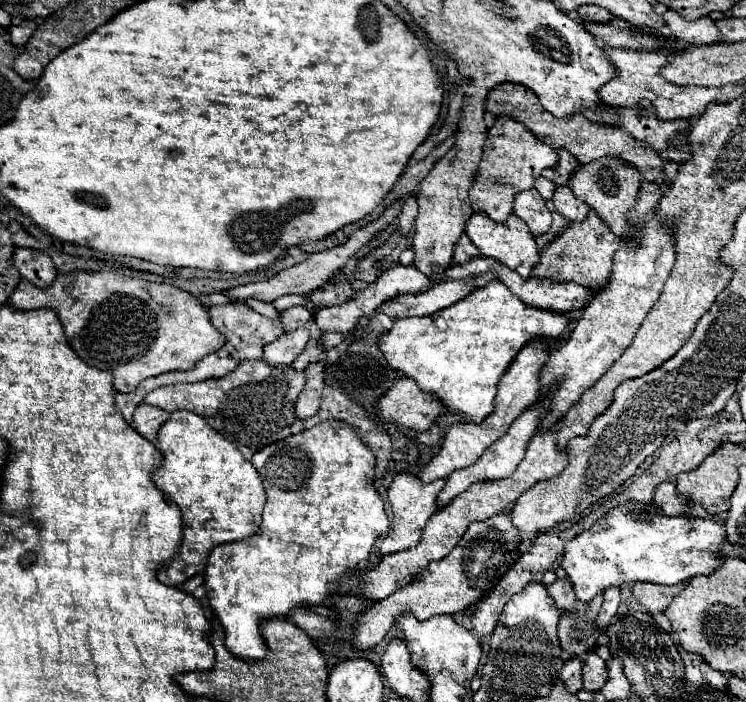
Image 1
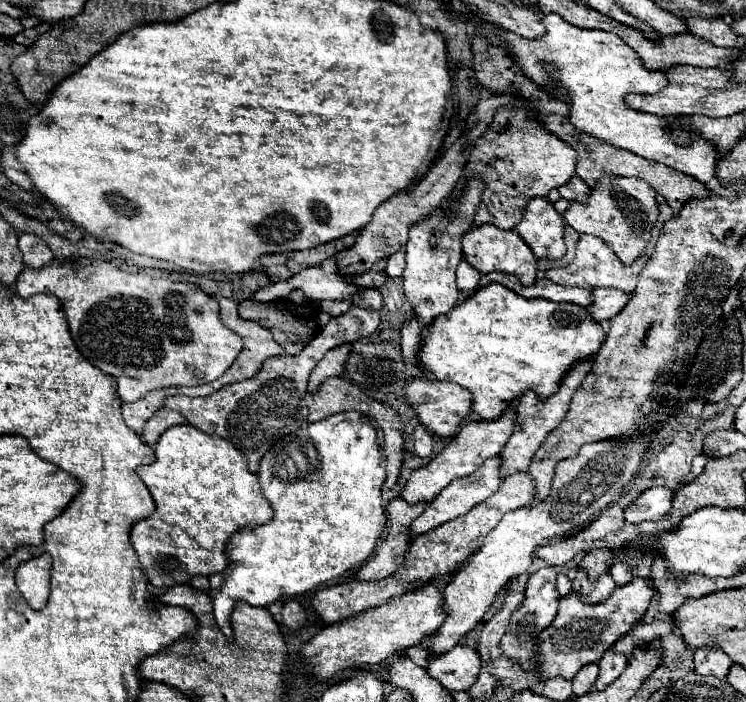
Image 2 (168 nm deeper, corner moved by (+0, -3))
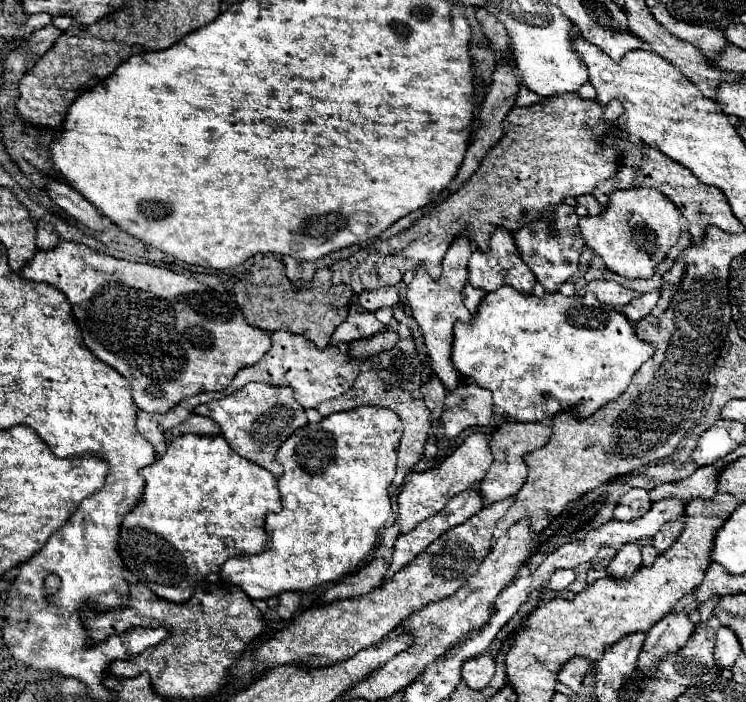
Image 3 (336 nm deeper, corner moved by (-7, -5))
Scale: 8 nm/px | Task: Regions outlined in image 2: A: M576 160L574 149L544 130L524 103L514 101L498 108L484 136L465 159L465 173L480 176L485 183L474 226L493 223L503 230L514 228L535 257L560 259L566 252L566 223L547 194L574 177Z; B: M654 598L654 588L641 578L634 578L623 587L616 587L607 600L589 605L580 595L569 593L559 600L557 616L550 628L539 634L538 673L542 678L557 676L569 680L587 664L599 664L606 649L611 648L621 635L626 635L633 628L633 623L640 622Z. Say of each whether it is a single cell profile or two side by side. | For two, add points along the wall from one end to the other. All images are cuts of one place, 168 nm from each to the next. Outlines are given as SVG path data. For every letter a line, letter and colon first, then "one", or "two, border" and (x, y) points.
A: two, border (546, 197), (544, 195), (534, 196), (524, 206), (520, 221), (514, 228)
B: one

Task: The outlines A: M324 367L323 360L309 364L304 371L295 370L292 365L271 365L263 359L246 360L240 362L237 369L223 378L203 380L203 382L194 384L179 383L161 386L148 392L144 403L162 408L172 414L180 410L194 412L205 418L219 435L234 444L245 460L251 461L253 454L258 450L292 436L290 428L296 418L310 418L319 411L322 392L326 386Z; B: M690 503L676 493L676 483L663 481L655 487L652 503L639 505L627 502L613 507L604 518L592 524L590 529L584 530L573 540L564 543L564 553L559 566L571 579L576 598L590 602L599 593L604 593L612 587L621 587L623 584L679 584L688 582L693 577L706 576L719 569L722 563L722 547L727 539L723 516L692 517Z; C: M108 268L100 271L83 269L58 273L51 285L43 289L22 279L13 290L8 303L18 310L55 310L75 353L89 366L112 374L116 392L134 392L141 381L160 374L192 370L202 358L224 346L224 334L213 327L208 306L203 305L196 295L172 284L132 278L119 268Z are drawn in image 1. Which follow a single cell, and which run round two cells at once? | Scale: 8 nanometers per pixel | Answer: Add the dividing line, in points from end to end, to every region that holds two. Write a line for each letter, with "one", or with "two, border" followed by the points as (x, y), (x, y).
A: two, border (304, 370), (304, 386), (295, 398), (294, 403), (294, 415), (296, 417)
B: two, border (651, 503), (654, 503), (665, 514), (691, 516)
C: one

